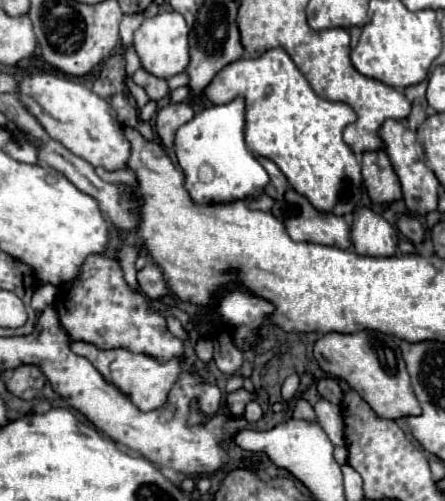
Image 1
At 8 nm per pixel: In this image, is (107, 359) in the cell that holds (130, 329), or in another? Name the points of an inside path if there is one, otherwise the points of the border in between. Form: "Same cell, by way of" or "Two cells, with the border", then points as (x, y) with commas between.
Two cells, with the border (72, 343), (86, 342), (87, 344), (93, 344), (93, 346), (101, 350), (126, 348), (131, 350), (131, 352), (146, 354), (157, 360)

